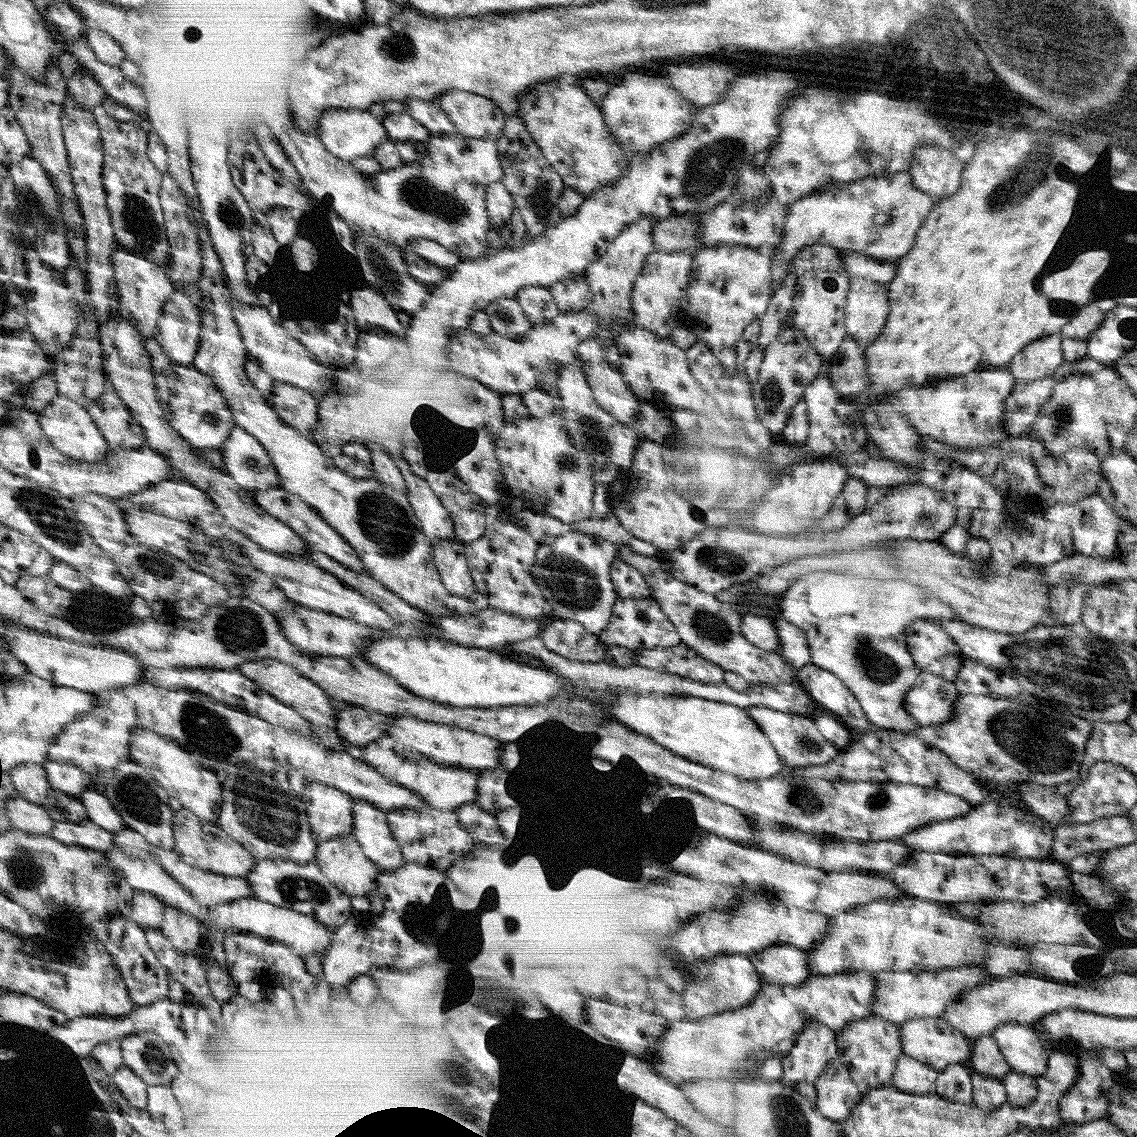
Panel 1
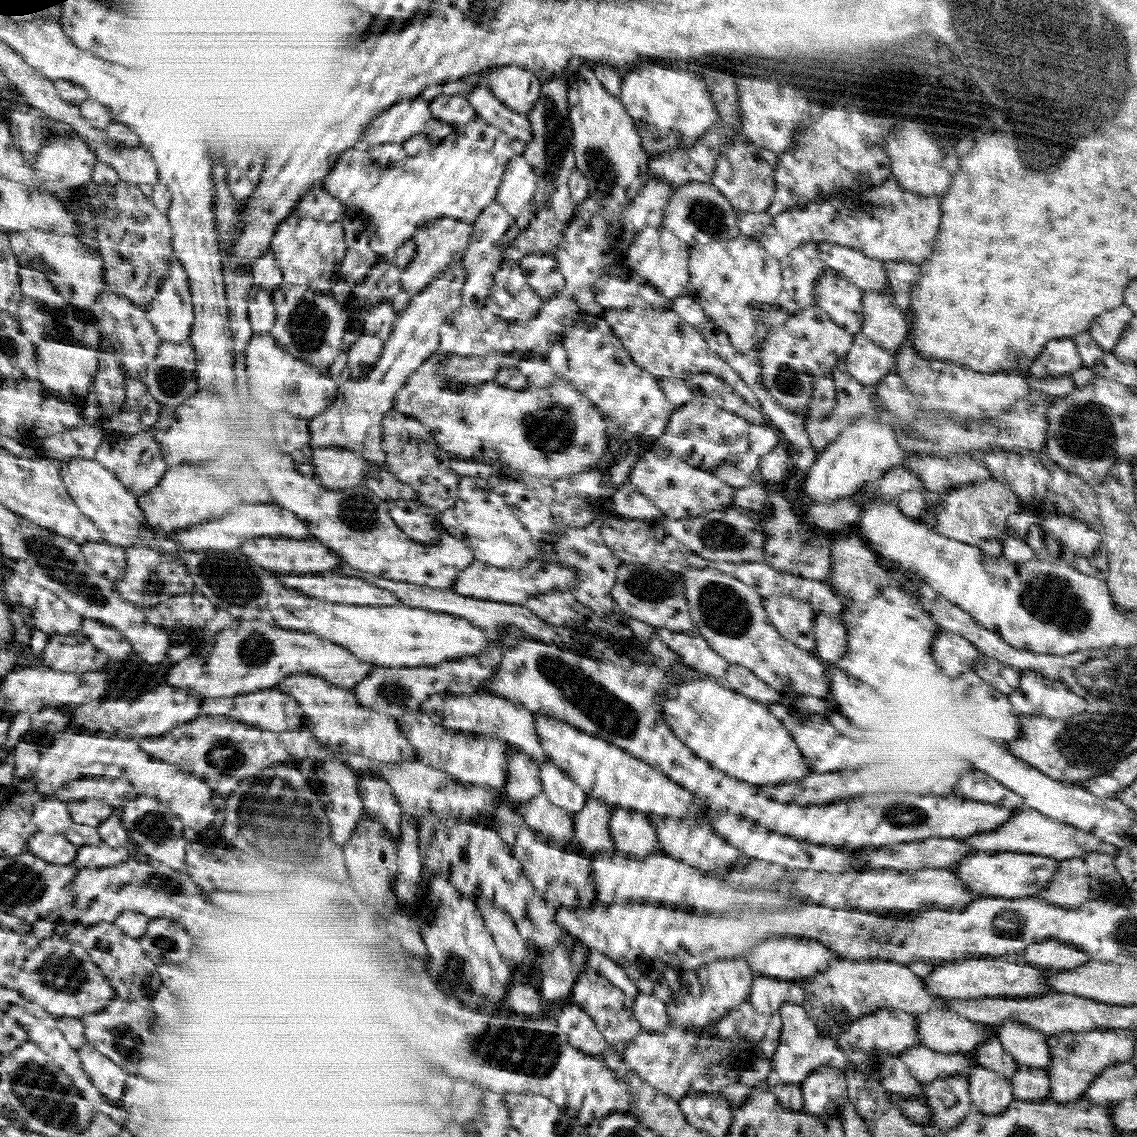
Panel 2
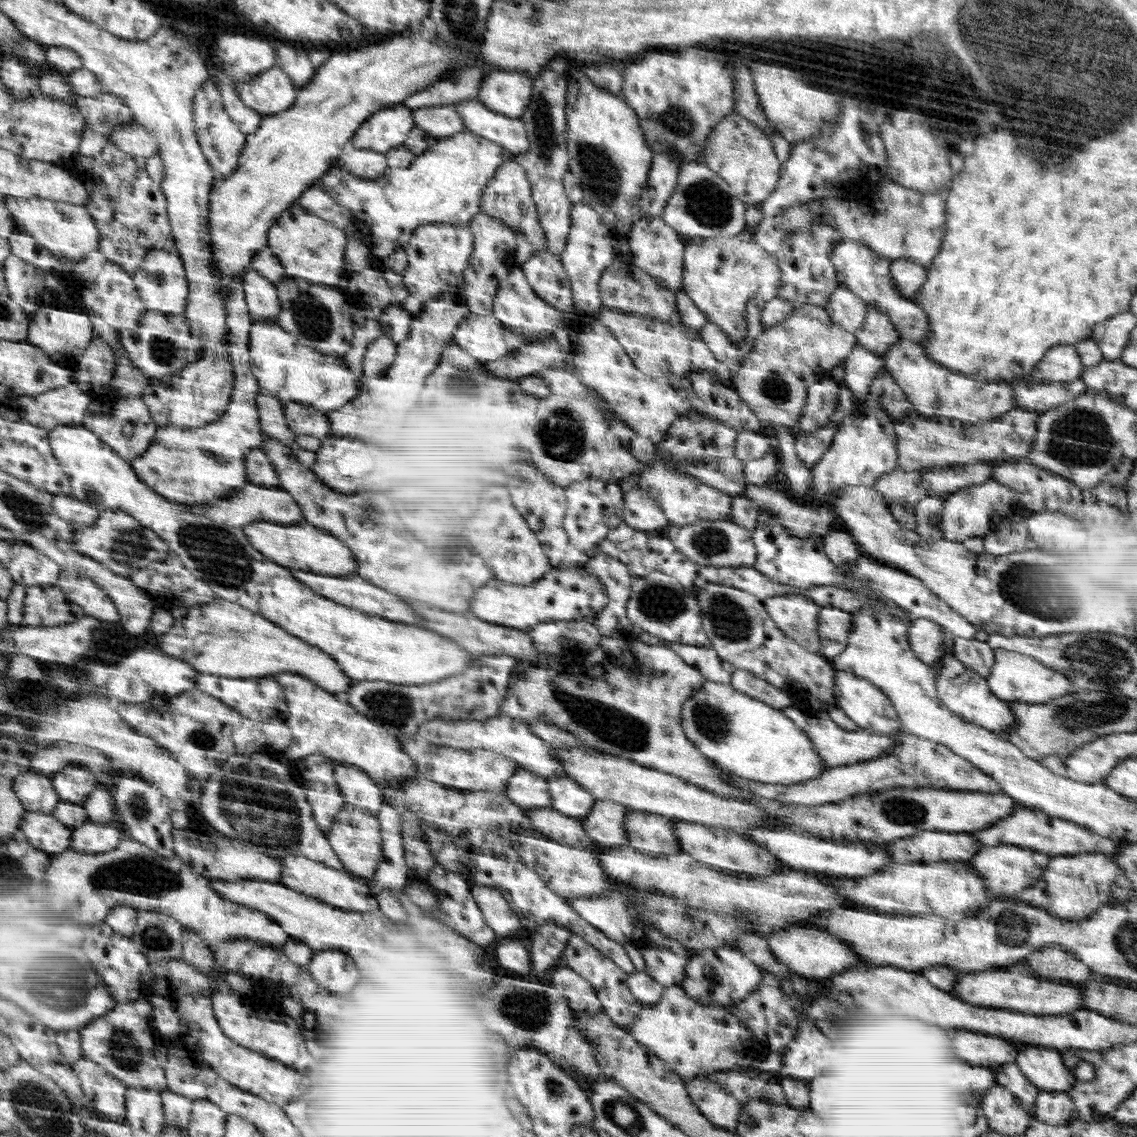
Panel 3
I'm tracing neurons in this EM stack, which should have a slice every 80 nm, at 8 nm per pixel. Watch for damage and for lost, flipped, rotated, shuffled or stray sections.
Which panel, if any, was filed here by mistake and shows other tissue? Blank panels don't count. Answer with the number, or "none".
none

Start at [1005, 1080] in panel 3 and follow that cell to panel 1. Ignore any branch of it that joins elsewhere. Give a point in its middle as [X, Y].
[985, 1057]

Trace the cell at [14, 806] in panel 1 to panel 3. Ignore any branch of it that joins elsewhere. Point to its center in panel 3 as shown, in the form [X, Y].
[48, 834]

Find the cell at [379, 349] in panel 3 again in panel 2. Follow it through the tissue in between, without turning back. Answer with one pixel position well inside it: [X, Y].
[365, 354]

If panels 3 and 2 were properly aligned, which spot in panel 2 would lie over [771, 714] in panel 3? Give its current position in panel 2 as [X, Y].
[765, 714]

